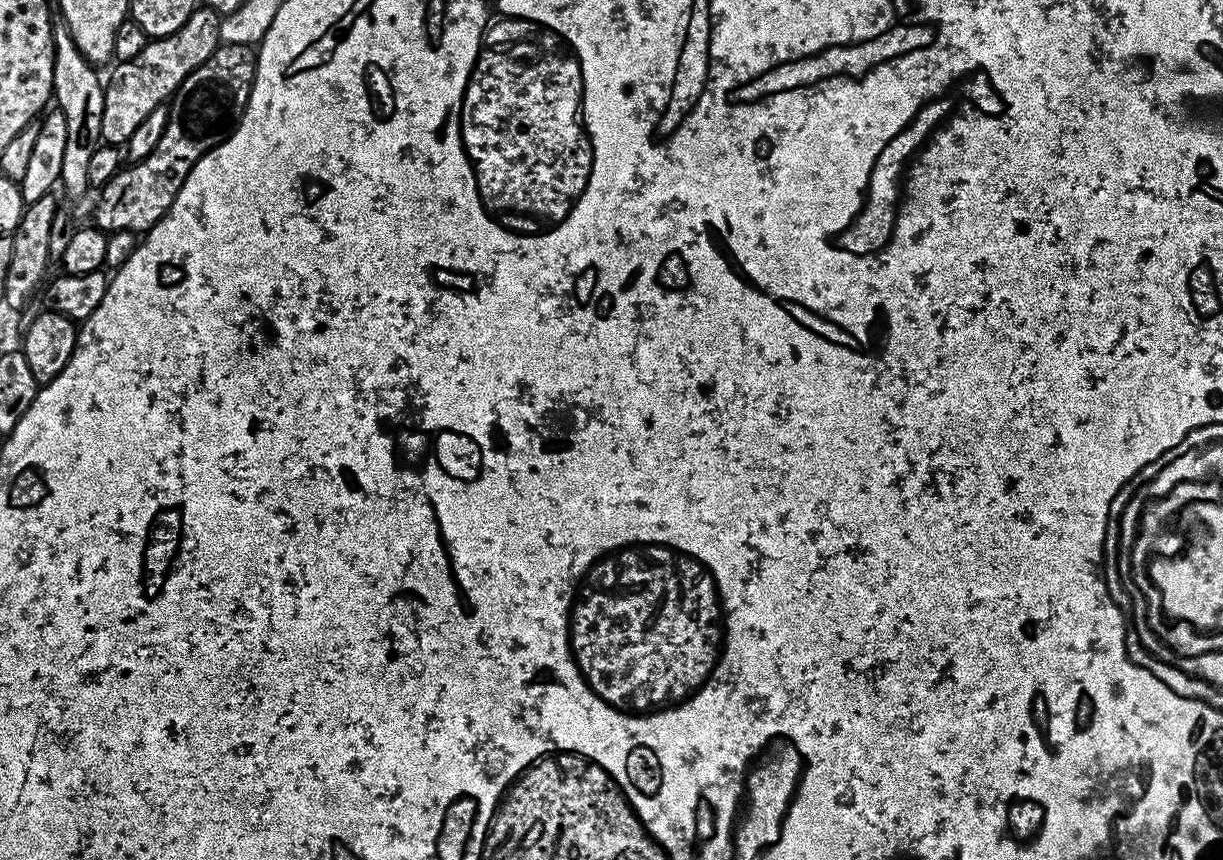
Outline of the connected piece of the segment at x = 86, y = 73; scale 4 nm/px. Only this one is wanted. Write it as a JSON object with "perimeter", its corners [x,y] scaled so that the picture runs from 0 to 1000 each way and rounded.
{"perimeter":[[[43,27],[44,40],[44,95],[43,110],[45,124],[54,137],[54,179],[51,179],[51,198],[48,213],[59,228],[73,222],[74,186],[83,167],[83,133],[87,115],[86,99],[82,99],[79,80],[64,58],[55,28]]]}

